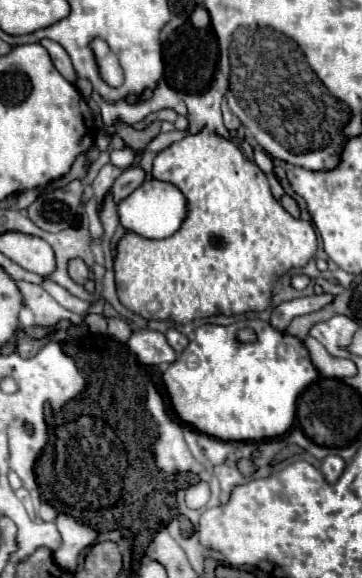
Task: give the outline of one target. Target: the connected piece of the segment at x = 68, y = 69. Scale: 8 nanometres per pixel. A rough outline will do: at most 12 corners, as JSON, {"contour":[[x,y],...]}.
{"contour":[[48,38],[40,44],[48,50],[54,66],[74,84],[76,72],[70,56],[60,44]]}

